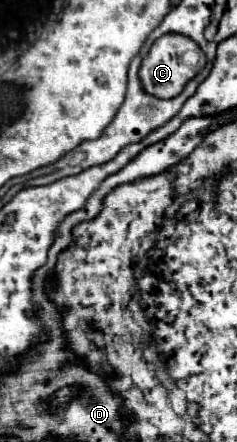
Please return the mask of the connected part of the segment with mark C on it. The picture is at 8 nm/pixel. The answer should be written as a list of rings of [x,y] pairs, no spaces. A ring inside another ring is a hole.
[[[168,33],[168,35],[162,35],[160,39],[154,41],[148,57],[142,61],[140,81],[142,81],[142,87],[144,87],[148,93],[152,93],[152,95],[156,95],[156,97],[160,97],[160,99],[172,99],[172,97],[176,97],[176,95],[184,89],[184,85],[204,67],[204,63],[206,63],[206,55],[204,55],[202,49],[198,47],[198,43],[194,43],[194,41],[192,41],[190,37],[186,37],[186,35]],[[190,49],[192,49],[194,53],[198,53],[198,63],[196,63],[196,65],[186,65],[186,63],[182,61],[182,55],[184,55],[186,51],[190,51]]]

